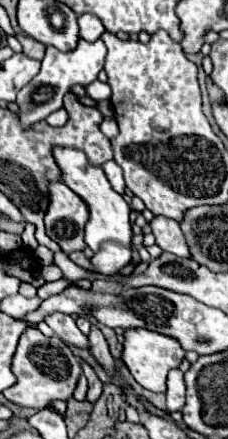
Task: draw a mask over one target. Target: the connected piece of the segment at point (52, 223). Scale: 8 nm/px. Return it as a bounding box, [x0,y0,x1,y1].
[45,183,89,253]

